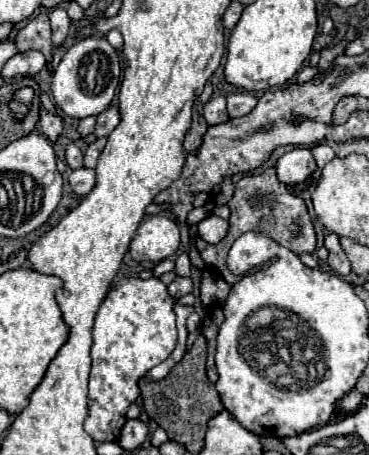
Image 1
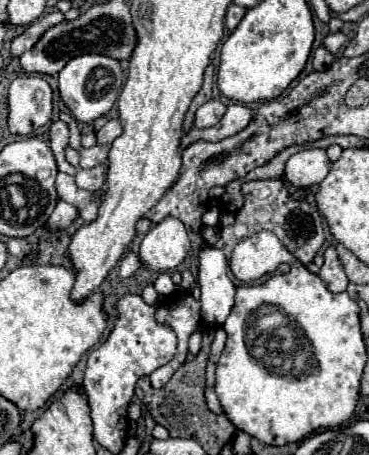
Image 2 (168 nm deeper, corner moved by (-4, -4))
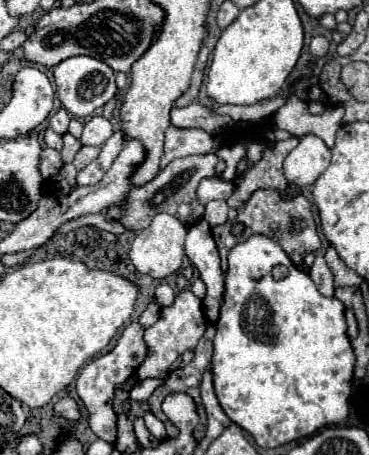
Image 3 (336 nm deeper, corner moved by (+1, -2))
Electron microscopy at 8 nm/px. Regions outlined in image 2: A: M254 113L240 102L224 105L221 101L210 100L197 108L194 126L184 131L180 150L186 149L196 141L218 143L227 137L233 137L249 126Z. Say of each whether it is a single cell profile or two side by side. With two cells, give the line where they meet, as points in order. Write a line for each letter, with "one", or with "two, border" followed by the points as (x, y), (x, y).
A: two, border (227, 106), (222, 117), (215, 124), (206, 128), (194, 126)

